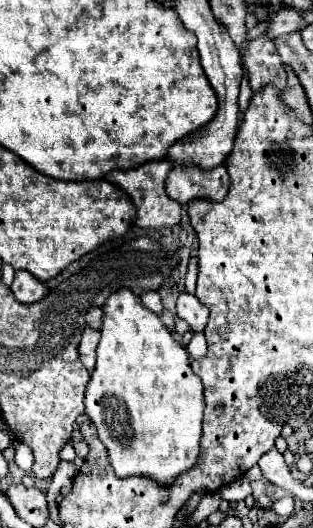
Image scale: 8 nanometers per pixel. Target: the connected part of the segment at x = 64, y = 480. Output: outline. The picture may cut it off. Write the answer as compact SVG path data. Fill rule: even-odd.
M60 462L60 466L58 466L54 478L52 478L52 484L50 484L50 488L48 488L48 496L46 496L50 508L56 508L56 506L58 506L58 504L56 504L56 496L60 494L62 486L72 484L74 474L76 474L76 466L74 466L72 462Z

